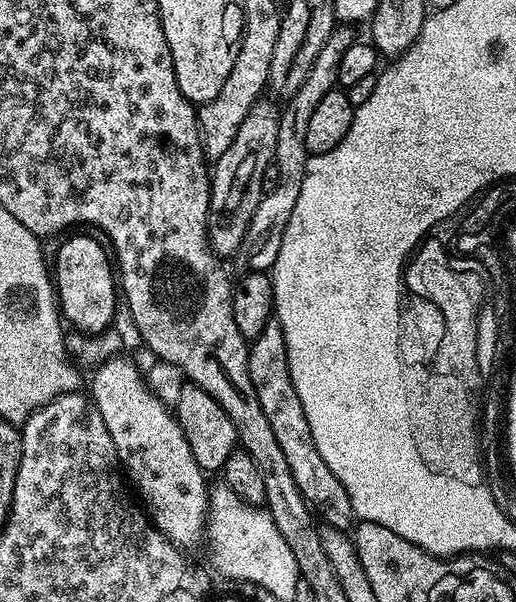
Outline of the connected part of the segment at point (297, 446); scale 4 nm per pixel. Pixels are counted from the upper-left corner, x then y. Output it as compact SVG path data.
M271 318L268 326L260 330L255 340L249 341L248 374L252 378L252 386L256 386L256 398L260 398L260 410L268 417L268 422L276 434L276 443L288 461L288 470L292 470L292 478L296 478L296 486L305 498L307 505L319 517L323 516L325 523L331 528L349 529L355 523L356 517L352 510L352 498L348 498L348 490L340 486L340 478L328 470L328 462L320 458L320 450L316 450L316 442L312 442L312 430L308 430L308 418L304 418L304 406L300 406L300 394L296 394L296 386L292 386L292 374L288 370L288 350L284 342L284 330L277 318Z

